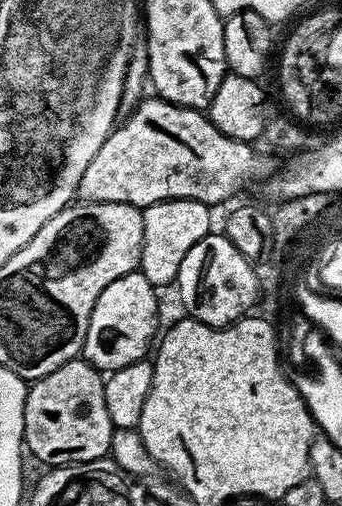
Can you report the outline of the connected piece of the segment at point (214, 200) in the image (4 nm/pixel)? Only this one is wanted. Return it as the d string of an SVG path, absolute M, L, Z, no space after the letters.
M160 99L142 100L141 104L128 114L114 128L99 147L95 159L91 159L83 179L79 179L77 197L81 201L95 203L127 203L144 207L157 201L171 199L195 199L199 203L216 207L220 201L233 197L248 181L268 178L274 172L275 164L265 153L260 153L248 141L236 141L216 129L208 116L200 109L185 109Z

